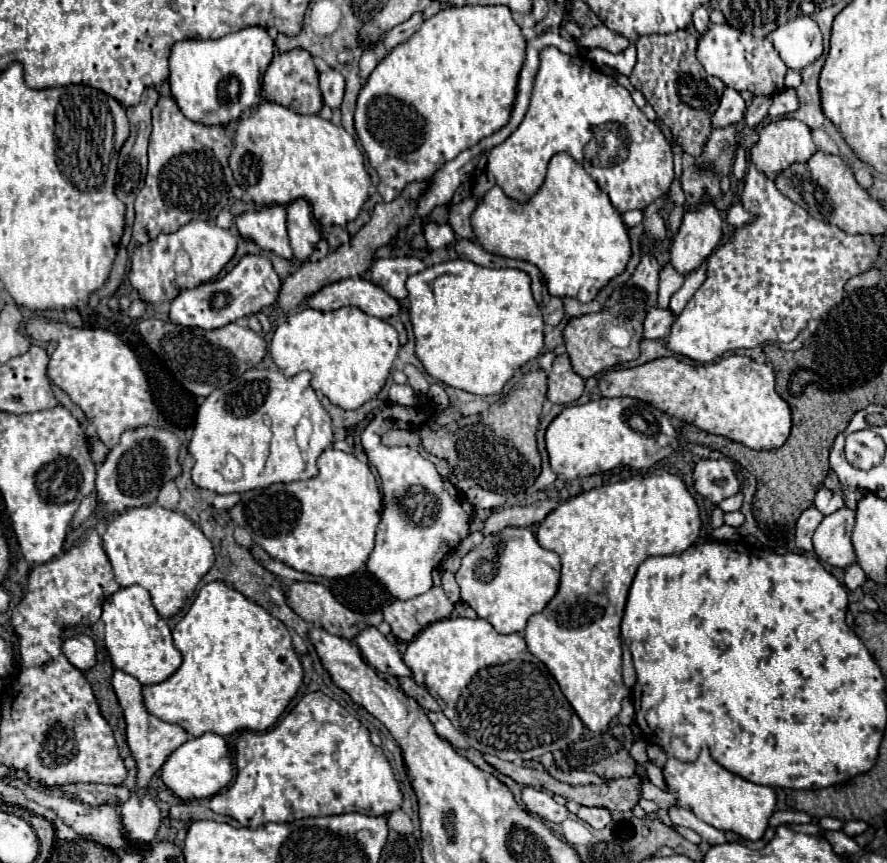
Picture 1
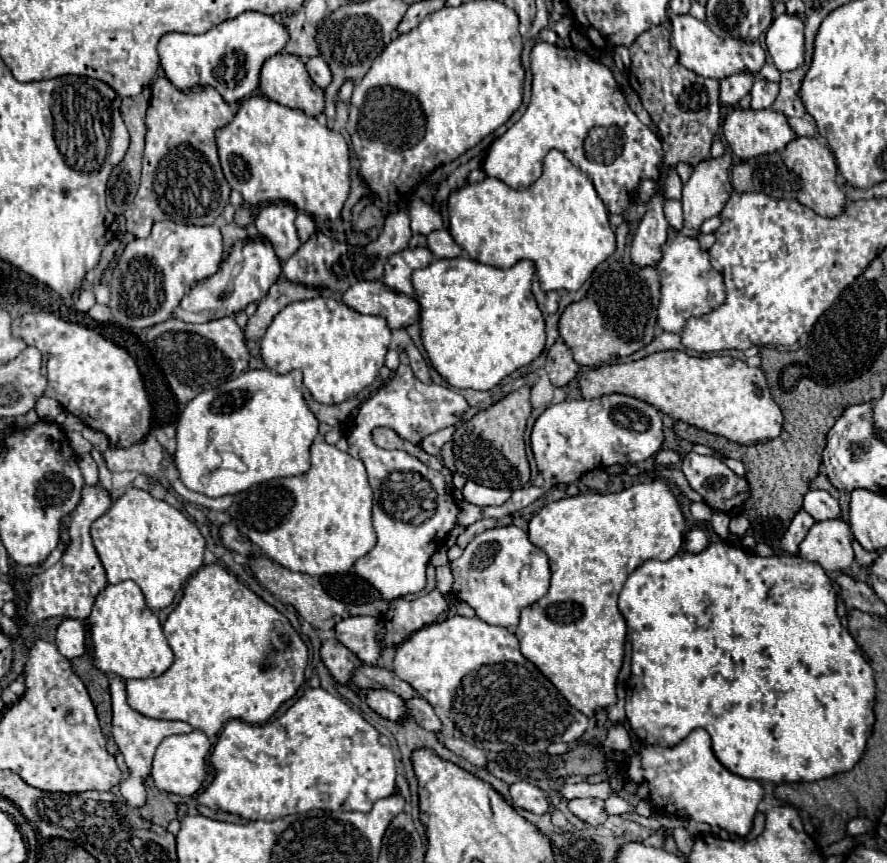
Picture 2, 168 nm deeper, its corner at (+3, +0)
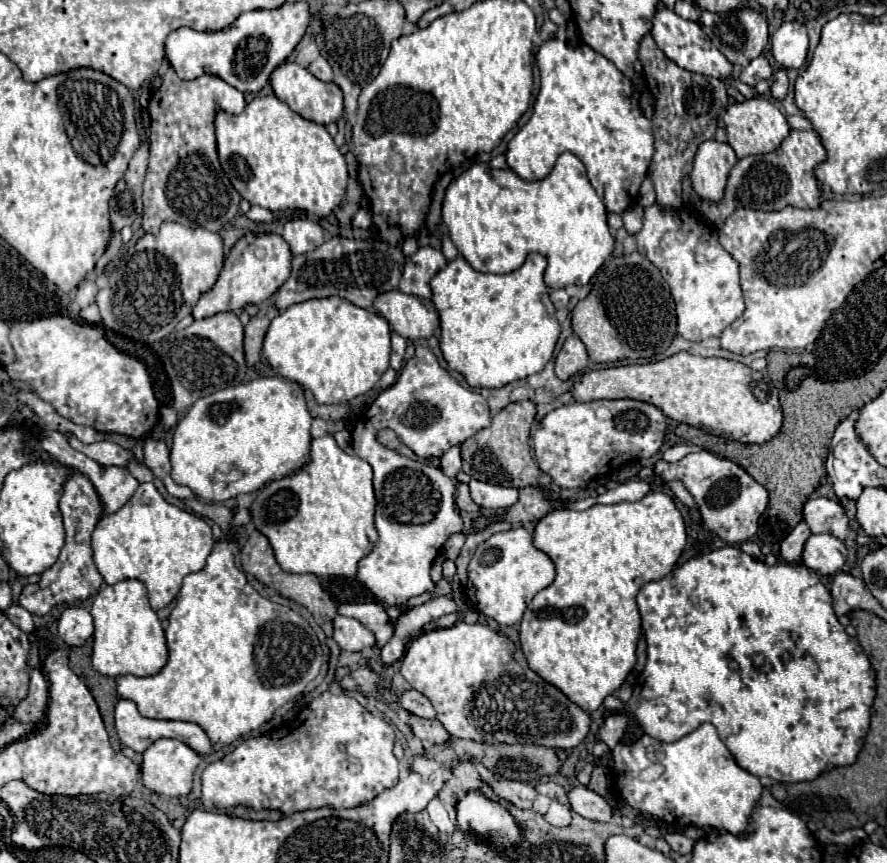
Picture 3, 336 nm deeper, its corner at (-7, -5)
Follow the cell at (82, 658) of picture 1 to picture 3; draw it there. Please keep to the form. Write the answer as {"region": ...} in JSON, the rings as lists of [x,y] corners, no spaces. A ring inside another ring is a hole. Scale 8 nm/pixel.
{"region":[[[66,606],[58,618],[58,634],[68,646],[82,646],[92,636],[92,616],[82,606]]]}

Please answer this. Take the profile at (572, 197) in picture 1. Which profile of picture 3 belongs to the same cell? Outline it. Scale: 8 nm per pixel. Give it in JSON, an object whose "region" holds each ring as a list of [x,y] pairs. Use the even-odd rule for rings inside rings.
{"region":[[[572,152],[560,154],[552,172],[536,182],[518,178],[518,174],[510,168],[496,170],[486,162],[476,162],[466,172],[462,172],[460,178],[454,178],[450,182],[444,194],[442,208],[442,220],[448,226],[448,234],[454,246],[470,262],[470,266],[480,272],[508,274],[520,268],[530,252],[538,252],[548,262],[544,282],[550,288],[566,288],[568,284],[584,286],[604,264],[604,260],[614,252],[614,238],[606,224],[606,208],[588,182],[584,164]]]}

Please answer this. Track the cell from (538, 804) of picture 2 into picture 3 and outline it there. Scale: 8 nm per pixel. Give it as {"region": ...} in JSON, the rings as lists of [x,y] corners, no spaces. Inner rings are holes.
{"region":[[[488,778],[484,780],[498,798],[512,802],[518,808],[532,808],[532,800],[536,798],[536,790],[524,782],[518,780],[498,780],[498,778]]]}

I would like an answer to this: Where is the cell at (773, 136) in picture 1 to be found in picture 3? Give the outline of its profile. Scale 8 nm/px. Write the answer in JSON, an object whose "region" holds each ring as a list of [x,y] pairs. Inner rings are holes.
{"region":[[[754,96],[748,98],[744,102],[734,102],[726,108],[724,114],[724,128],[726,128],[726,136],[728,136],[728,144],[734,148],[738,158],[750,156],[750,154],[766,154],[772,152],[780,146],[780,142],[788,136],[790,126],[784,118],[784,114],[778,110],[778,106],[762,96]]]}

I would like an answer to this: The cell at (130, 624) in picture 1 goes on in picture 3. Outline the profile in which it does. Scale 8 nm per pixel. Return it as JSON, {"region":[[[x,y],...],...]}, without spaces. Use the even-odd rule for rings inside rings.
{"region":[[[122,580],[114,586],[102,586],[102,590],[90,602],[90,614],[94,618],[94,646],[92,666],[106,676],[152,676],[168,662],[168,648],[164,628],[156,612],[148,604],[146,586],[140,580]]]}

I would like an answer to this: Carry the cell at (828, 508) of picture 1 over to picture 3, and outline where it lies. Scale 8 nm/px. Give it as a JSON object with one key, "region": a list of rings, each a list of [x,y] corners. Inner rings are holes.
{"region":[[[810,498],[804,504],[804,522],[812,534],[832,534],[838,540],[844,540],[848,530],[848,518],[842,504],[828,498]]]}

